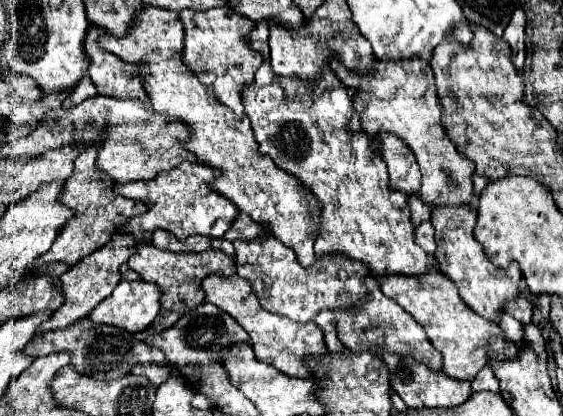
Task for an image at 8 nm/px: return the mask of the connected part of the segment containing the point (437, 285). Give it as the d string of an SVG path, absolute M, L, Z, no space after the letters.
M428 268L426 274L418 278L386 274L382 276L382 292L396 300L426 330L432 346L442 352L442 372L450 378L472 380L490 358L512 358L518 352L516 344L504 336L500 326L474 314L474 310L462 302L452 282L434 268Z

